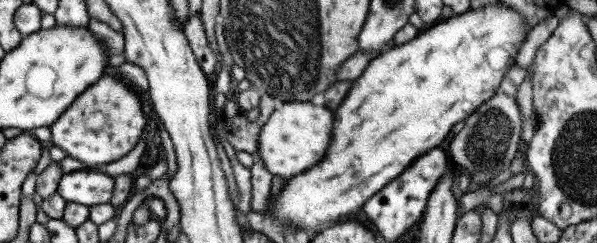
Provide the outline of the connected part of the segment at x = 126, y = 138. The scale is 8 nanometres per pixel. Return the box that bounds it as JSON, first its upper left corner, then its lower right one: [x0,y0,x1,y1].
[49,76,148,169]

